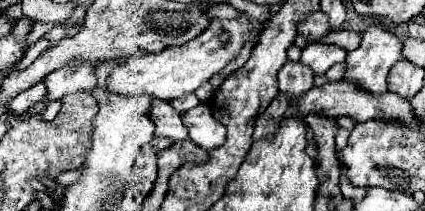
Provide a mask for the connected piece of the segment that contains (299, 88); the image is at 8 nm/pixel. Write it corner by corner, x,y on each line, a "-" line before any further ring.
286,62
278,72
278,88
284,94
300,96
314,86
314,72
300,62

